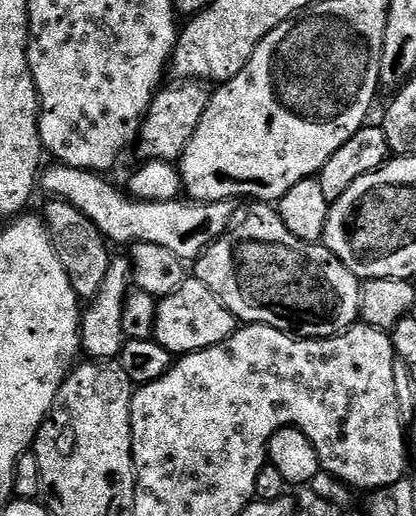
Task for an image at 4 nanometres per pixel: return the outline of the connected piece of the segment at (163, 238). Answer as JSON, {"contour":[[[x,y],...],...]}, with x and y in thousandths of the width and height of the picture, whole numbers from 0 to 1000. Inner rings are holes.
{"contour":[[[144,316],[125,324],[130,328],[111,326],[96,337],[96,364],[108,364],[118,378],[171,393],[183,405],[200,409],[200,417],[209,417],[209,424],[219,424],[219,432],[238,440],[255,467],[274,477],[315,479],[325,471],[373,471],[380,479],[401,479],[401,486],[411,486],[411,494],[421,494],[433,506],[464,510],[498,486],[507,471],[524,467],[565,428],[560,390],[334,390],[308,372],[288,374],[267,353],[243,345],[250,341],[240,333],[183,328]]]}

